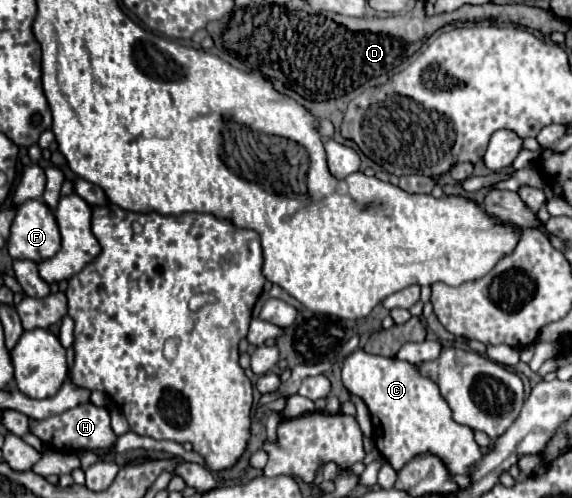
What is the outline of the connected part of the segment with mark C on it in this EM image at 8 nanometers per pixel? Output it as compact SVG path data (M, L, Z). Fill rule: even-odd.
M357 350L345 358L341 378L345 388L367 404L375 446L395 470L423 452L437 454L449 466L453 476L469 476L483 460L483 452L475 442L473 430L453 420L453 412L441 396L439 386L431 378L423 376L415 364Z

